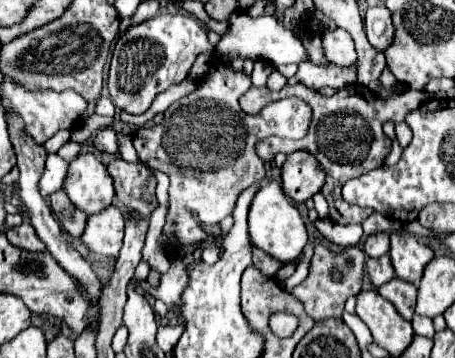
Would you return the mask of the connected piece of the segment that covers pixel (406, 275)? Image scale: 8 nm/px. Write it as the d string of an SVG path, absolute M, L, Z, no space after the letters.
M393 232L391 234L391 262L395 266L395 274L401 280L417 284L425 266L433 260L433 250L419 242L415 236L407 232Z

